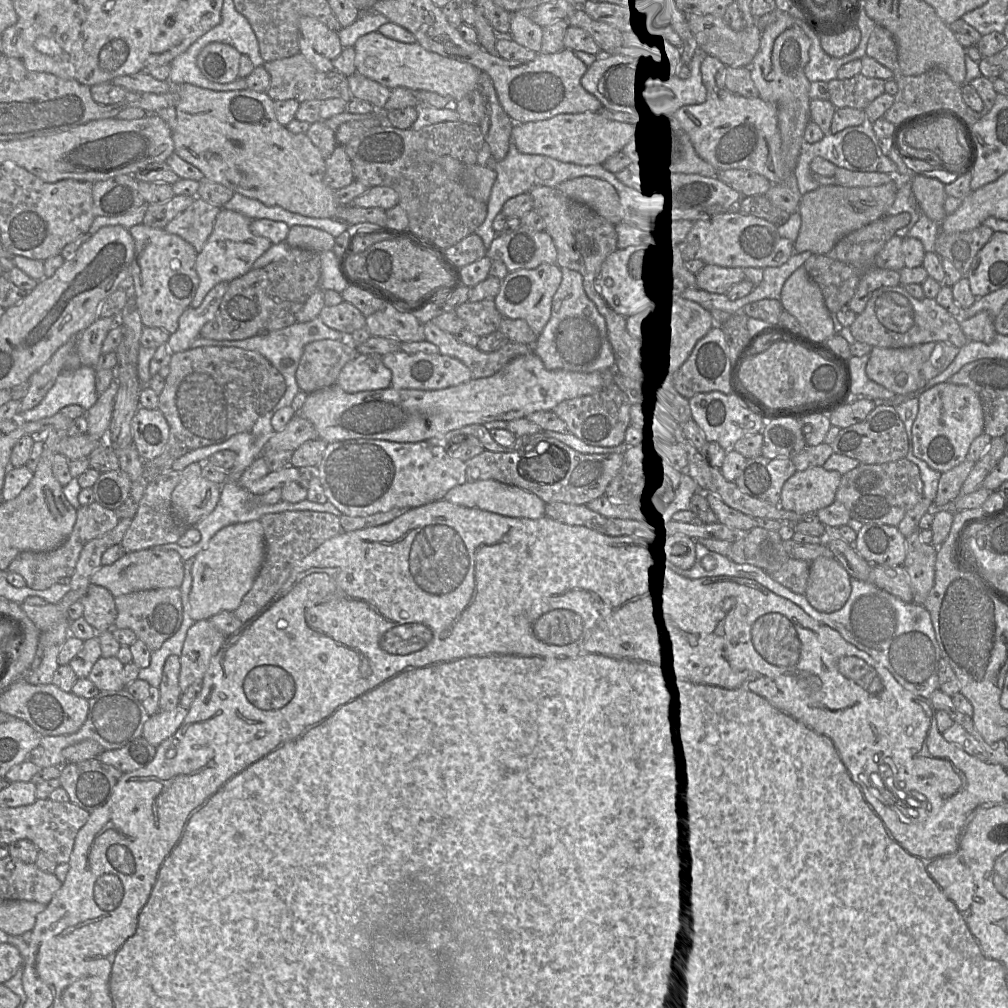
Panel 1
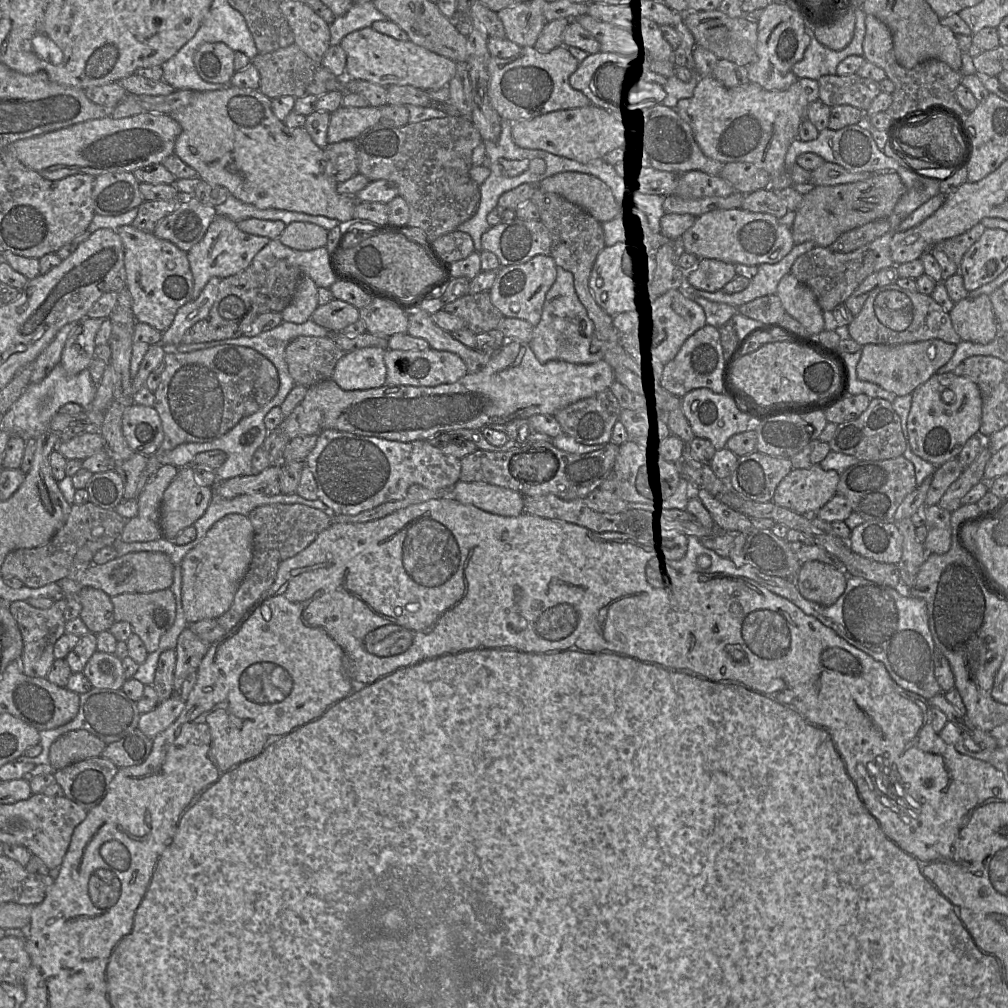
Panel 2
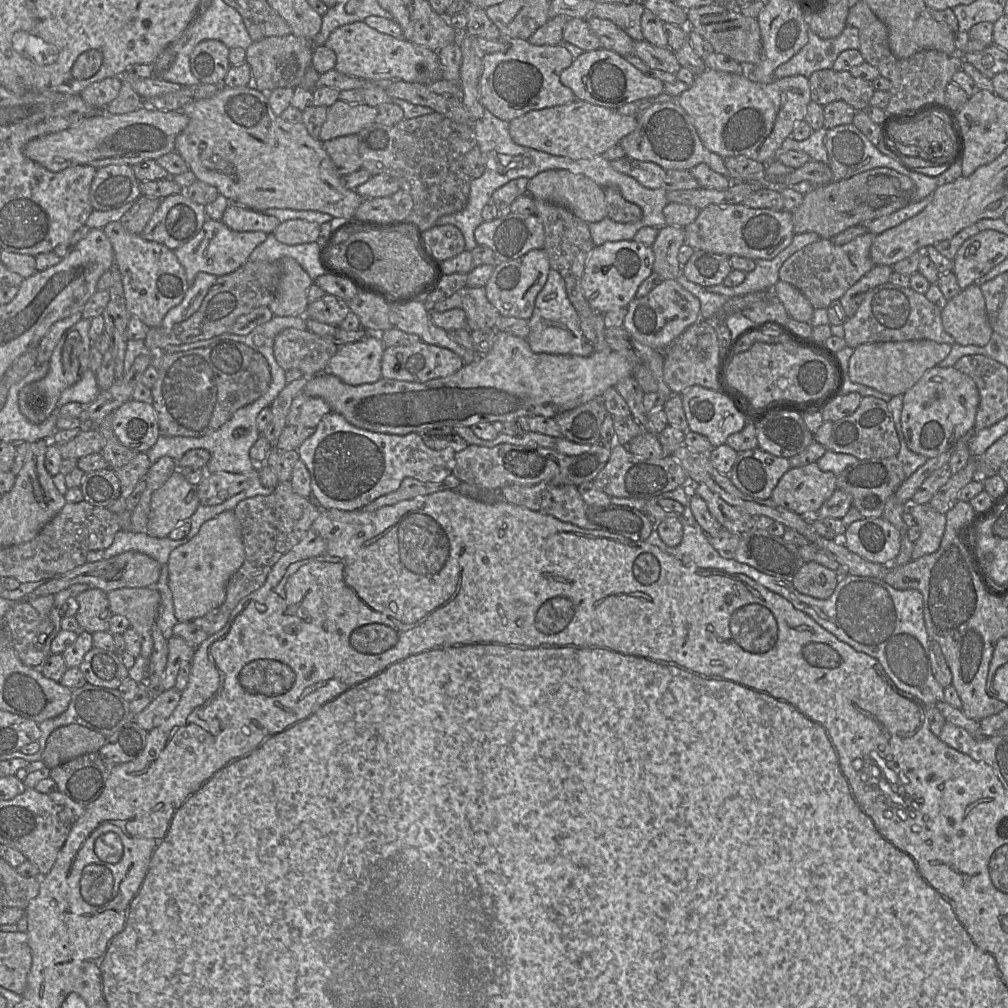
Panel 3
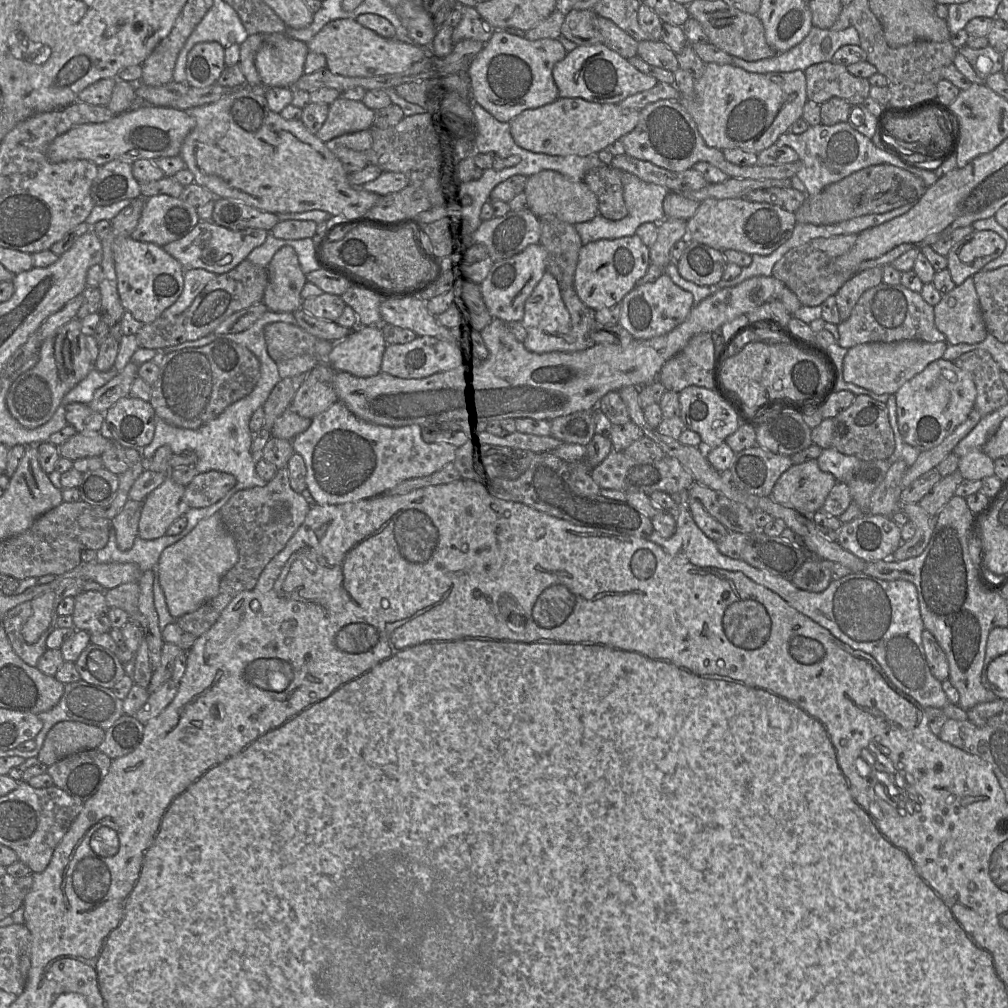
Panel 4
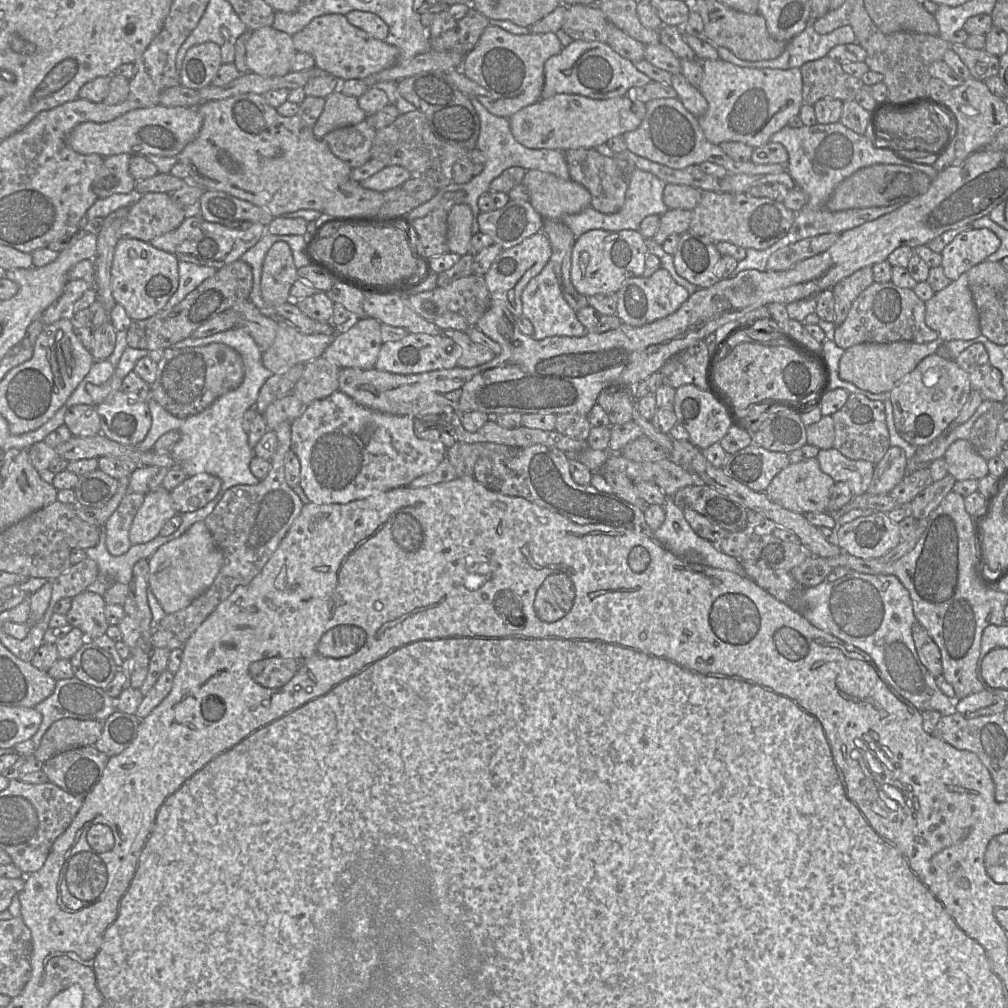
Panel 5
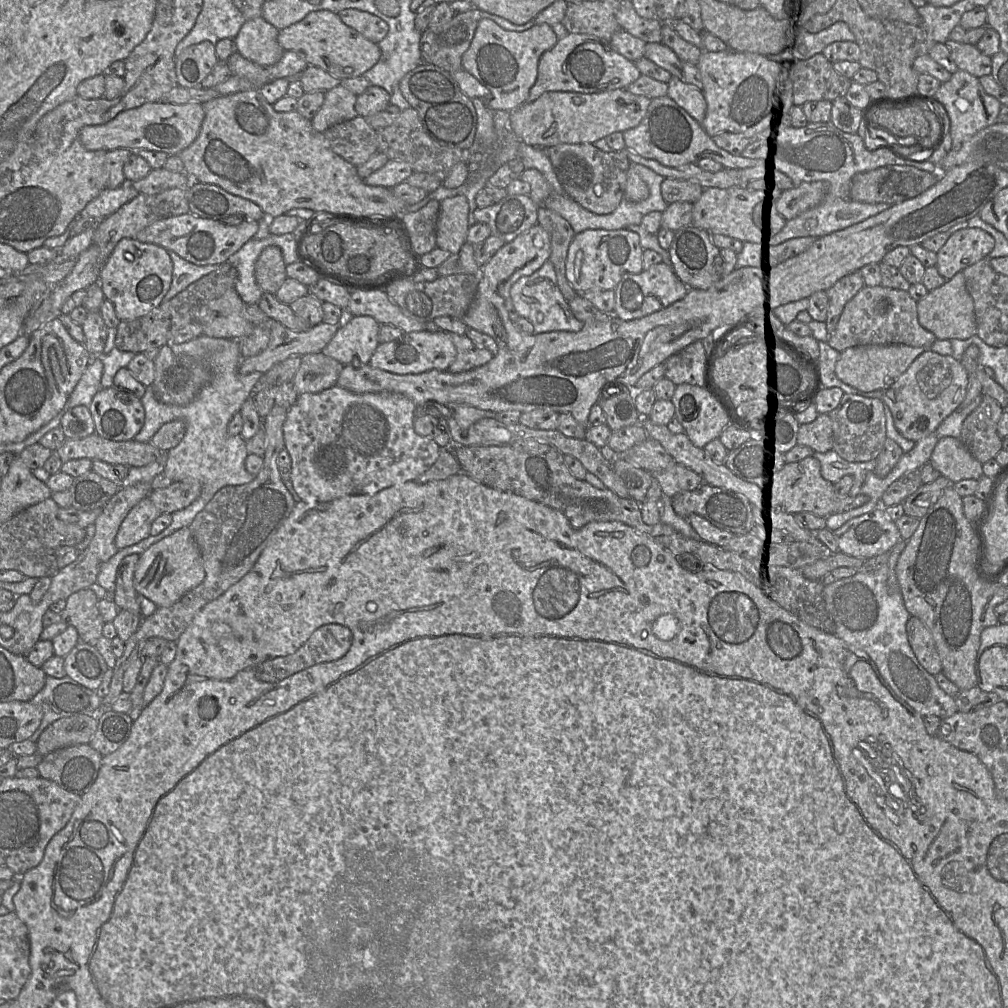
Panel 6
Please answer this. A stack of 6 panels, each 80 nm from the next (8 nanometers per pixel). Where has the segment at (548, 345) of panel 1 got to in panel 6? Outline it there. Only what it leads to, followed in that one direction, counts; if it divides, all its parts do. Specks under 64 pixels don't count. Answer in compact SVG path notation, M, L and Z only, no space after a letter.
M548 259L530 276L519 278L510 289L510 296L516 311L534 326L534 334L553 331L580 331L584 323L572 313L568 302L561 293L553 263Z

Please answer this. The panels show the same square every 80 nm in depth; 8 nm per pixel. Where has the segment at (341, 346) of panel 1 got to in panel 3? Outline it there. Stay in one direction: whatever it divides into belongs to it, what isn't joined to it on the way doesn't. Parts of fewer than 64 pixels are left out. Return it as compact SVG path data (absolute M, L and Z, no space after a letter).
M287 328L276 335L273 353L285 371L297 369L310 378L327 371L328 362L338 347L307 329Z

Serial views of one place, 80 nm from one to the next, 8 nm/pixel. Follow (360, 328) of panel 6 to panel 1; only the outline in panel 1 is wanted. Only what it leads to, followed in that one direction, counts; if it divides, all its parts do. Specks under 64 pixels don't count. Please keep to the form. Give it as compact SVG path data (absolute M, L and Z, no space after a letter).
M359 353L341 369L337 384L347 393L391 387L392 373L382 363L381 356Z

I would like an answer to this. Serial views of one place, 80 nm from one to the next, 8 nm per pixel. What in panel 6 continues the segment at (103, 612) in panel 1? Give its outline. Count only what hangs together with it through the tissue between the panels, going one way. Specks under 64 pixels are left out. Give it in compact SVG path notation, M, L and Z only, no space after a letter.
M91 588L82 589L66 599L66 607L61 612L62 620L74 626L80 642L95 646L103 636L105 624L98 609L99 599Z

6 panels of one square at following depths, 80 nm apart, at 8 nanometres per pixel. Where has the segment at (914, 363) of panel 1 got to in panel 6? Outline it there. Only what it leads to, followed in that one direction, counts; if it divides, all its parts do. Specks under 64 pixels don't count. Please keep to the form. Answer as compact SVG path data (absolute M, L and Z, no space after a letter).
M904 344L862 345L841 352L835 366L836 376L844 383L862 391L882 390L892 385L930 347L911 347Z

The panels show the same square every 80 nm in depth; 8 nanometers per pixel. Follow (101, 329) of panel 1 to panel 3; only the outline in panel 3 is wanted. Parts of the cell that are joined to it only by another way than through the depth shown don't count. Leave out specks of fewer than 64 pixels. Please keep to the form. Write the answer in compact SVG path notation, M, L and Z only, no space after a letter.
M81 319L70 327L61 337L49 360L47 375L25 385L19 392L18 403L21 413L32 423L45 421L57 408L57 402L62 392L78 382L89 369L91 339L89 329L91 319Z

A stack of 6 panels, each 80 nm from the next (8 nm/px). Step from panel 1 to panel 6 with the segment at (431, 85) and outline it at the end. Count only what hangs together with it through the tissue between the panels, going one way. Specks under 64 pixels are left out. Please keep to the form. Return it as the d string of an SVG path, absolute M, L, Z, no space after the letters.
M329 10L310 12L301 21L279 31L278 42L286 50L302 52L309 65L319 67L339 80L362 76L381 58L378 44L347 26Z

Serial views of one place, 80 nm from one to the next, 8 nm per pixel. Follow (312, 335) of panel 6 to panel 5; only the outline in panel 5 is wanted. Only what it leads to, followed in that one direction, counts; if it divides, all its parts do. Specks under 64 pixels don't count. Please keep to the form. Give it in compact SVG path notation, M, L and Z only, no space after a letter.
M275 314L274 319L278 324L277 334L273 344L262 353L262 363L273 374L282 373L296 364L306 364L323 355L334 335L303 334L291 323Z

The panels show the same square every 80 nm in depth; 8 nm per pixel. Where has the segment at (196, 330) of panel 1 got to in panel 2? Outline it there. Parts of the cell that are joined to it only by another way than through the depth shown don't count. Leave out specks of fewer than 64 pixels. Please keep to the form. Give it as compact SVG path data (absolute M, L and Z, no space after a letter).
M212 277L196 300L180 307L160 342L164 347L178 347L185 332L199 320L207 317L218 293L221 278Z

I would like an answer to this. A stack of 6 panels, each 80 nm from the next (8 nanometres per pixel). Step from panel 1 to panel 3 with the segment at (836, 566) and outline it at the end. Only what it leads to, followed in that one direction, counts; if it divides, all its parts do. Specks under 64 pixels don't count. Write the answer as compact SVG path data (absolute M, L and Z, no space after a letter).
M806 562L792 578L792 585L801 594L827 599L835 591L838 575L817 562Z

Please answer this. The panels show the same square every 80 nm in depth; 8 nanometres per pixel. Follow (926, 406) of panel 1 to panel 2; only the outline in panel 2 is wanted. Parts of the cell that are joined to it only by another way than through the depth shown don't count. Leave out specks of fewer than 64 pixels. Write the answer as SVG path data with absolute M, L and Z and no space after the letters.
M954 372L935 373L911 394L912 405L908 415L908 440L914 454L936 467L957 458L963 446L972 436L979 435L982 418L982 398L976 383Z

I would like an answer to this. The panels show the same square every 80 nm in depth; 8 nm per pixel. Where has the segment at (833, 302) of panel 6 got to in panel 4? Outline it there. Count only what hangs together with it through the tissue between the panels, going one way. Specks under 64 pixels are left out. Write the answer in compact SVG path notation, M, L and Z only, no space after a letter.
M883 267L865 269L851 277L835 294L839 315L845 321L859 300L868 289L882 283Z

